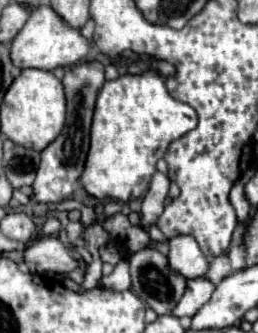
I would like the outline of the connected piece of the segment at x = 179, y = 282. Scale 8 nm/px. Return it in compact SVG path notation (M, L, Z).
M146 247L134 253L128 263L132 291L140 295L144 305L154 309L158 315L172 313L184 295L186 279L178 273L172 273L168 259L154 247Z

